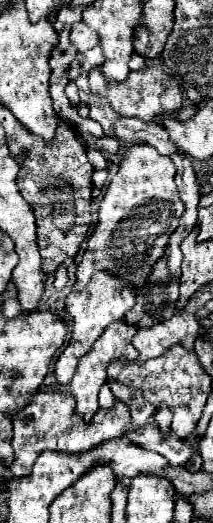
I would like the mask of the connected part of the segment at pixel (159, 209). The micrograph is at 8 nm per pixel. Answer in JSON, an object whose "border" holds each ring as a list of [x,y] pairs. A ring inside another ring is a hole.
{"border":[[[135,144],[125,152],[119,172],[109,182],[99,204],[99,220],[87,238],[83,260],[77,264],[77,282],[73,284],[73,290],[81,290],[99,270],[121,276],[121,280],[133,284],[135,290],[141,288],[145,282],[143,278],[153,272],[155,262],[165,254],[169,236],[175,232],[179,218],[185,212],[185,204],[181,202],[175,184],[175,174],[177,168],[173,160],[169,156],[161,156],[147,144]]]}

